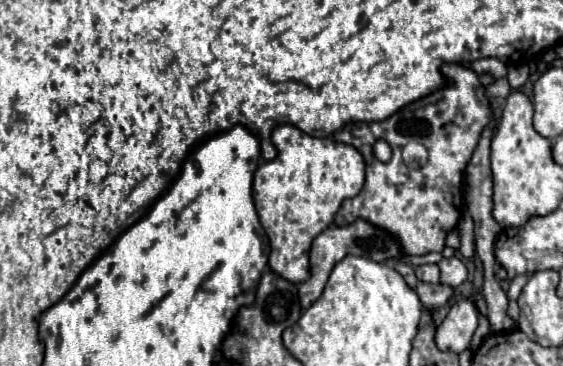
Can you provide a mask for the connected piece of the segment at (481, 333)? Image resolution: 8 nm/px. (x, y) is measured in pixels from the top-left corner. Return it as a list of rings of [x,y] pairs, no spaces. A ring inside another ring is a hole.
[[[479,312],[479,326],[477,326],[475,334],[473,334],[473,340],[471,340],[471,348],[475,350],[475,348],[481,344],[481,340],[483,340],[487,334],[489,334],[489,320],[485,318],[485,314],[481,314],[481,312]]]

